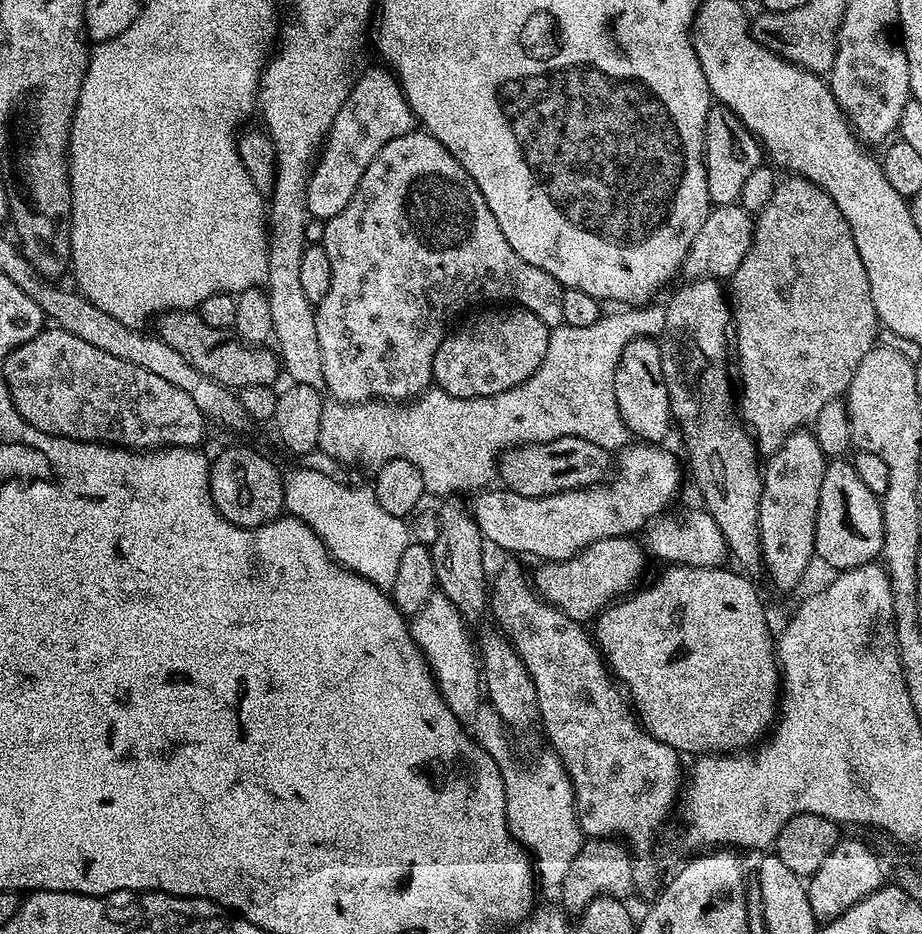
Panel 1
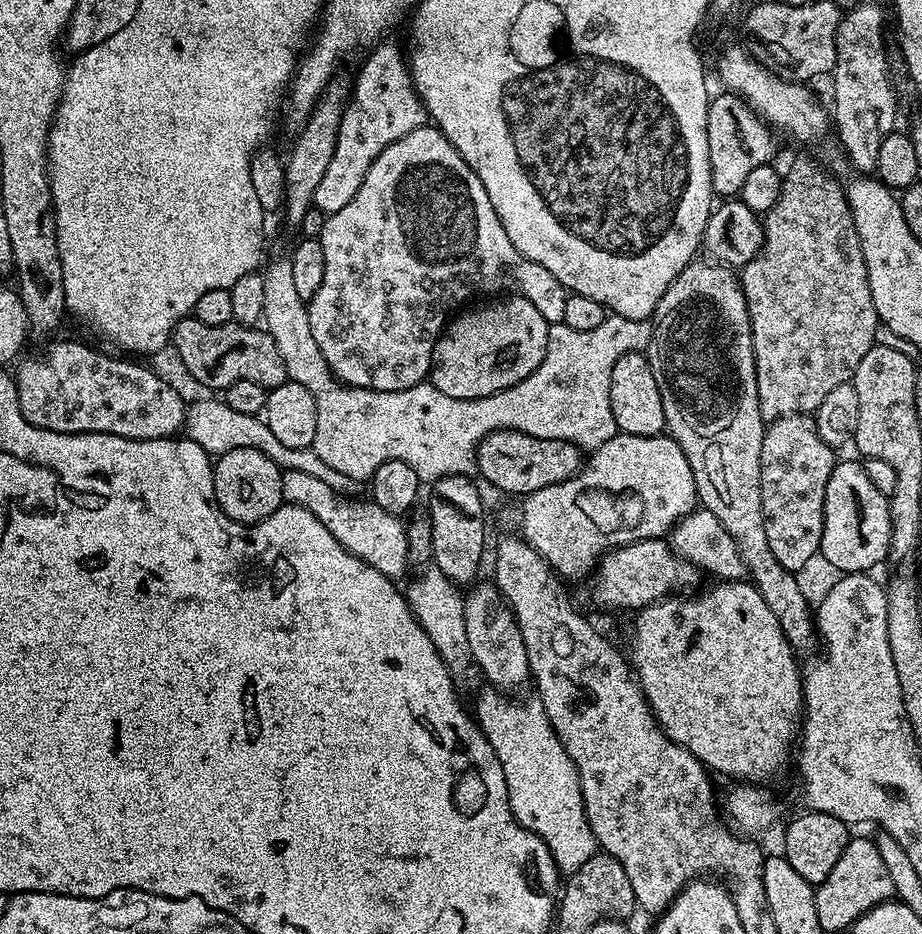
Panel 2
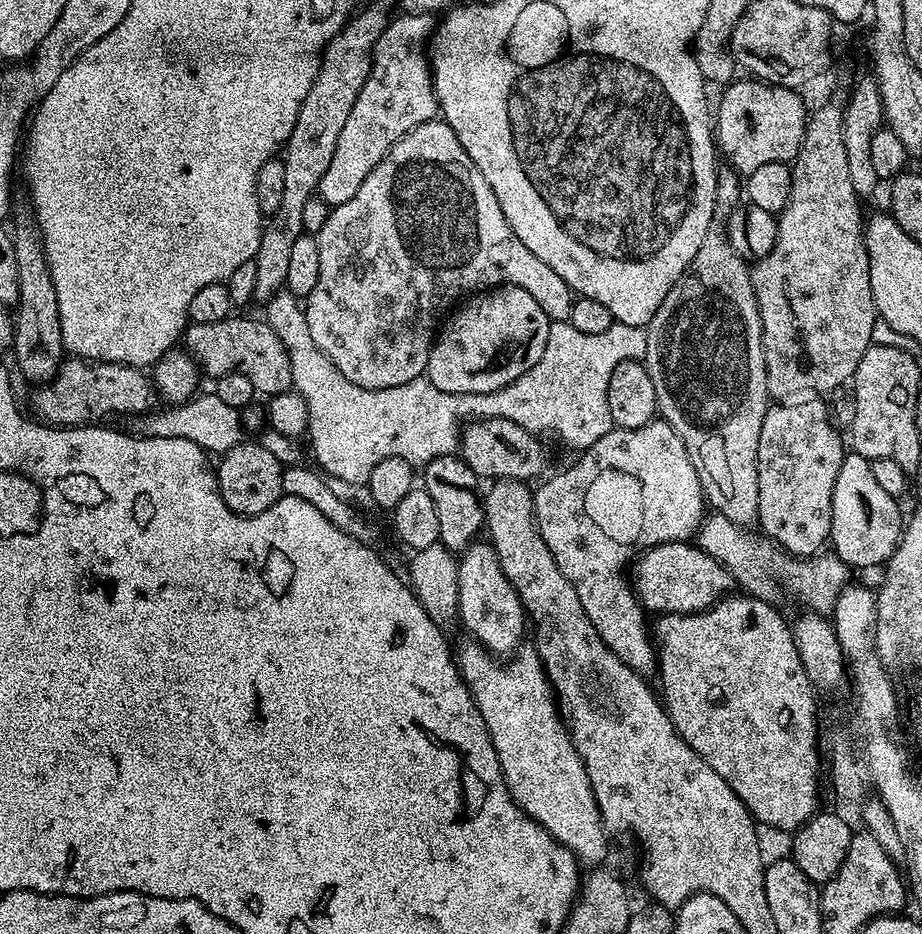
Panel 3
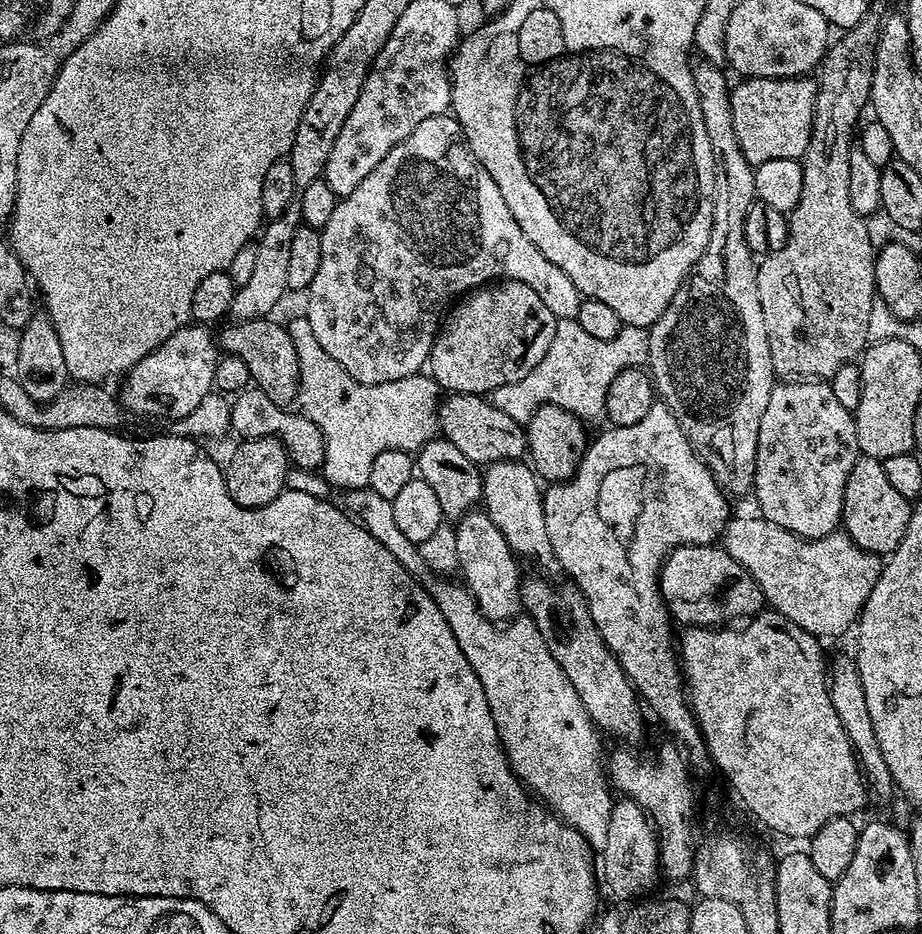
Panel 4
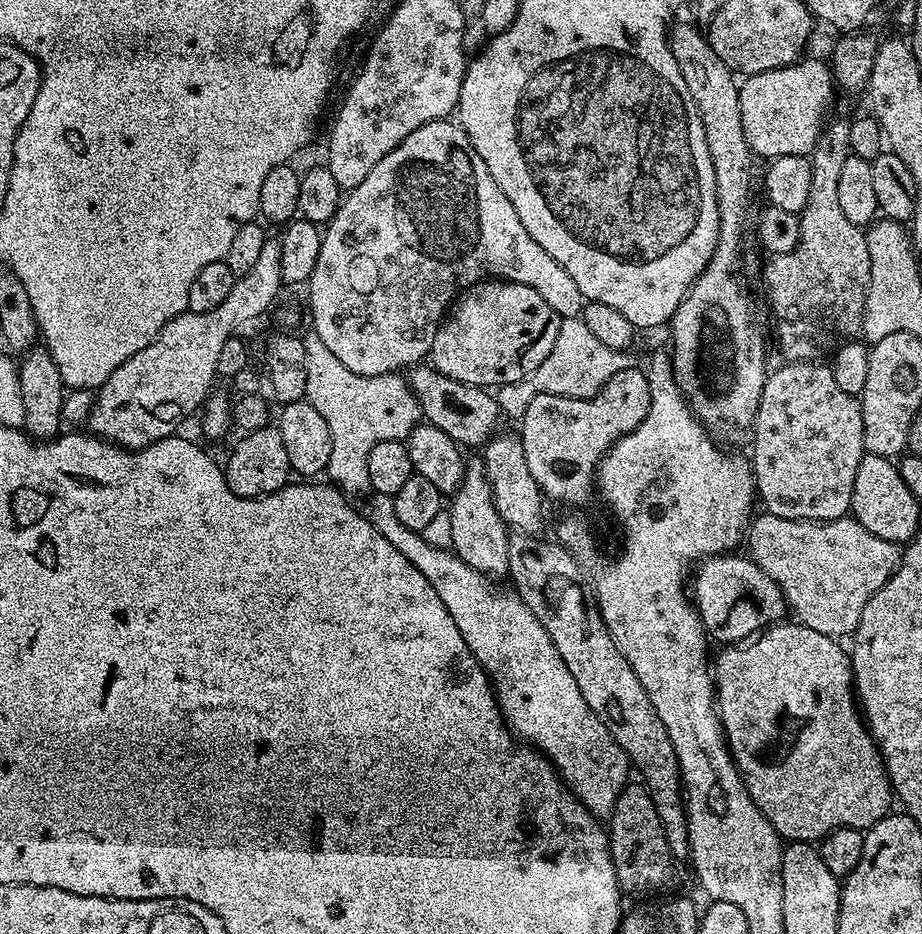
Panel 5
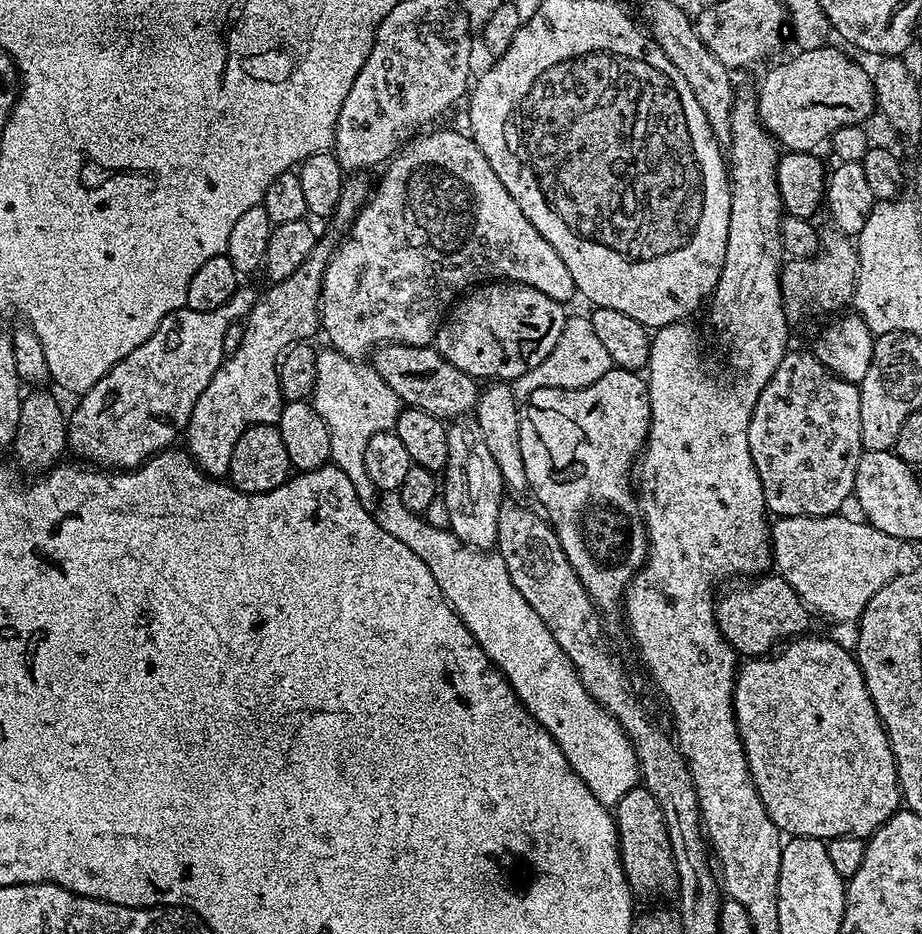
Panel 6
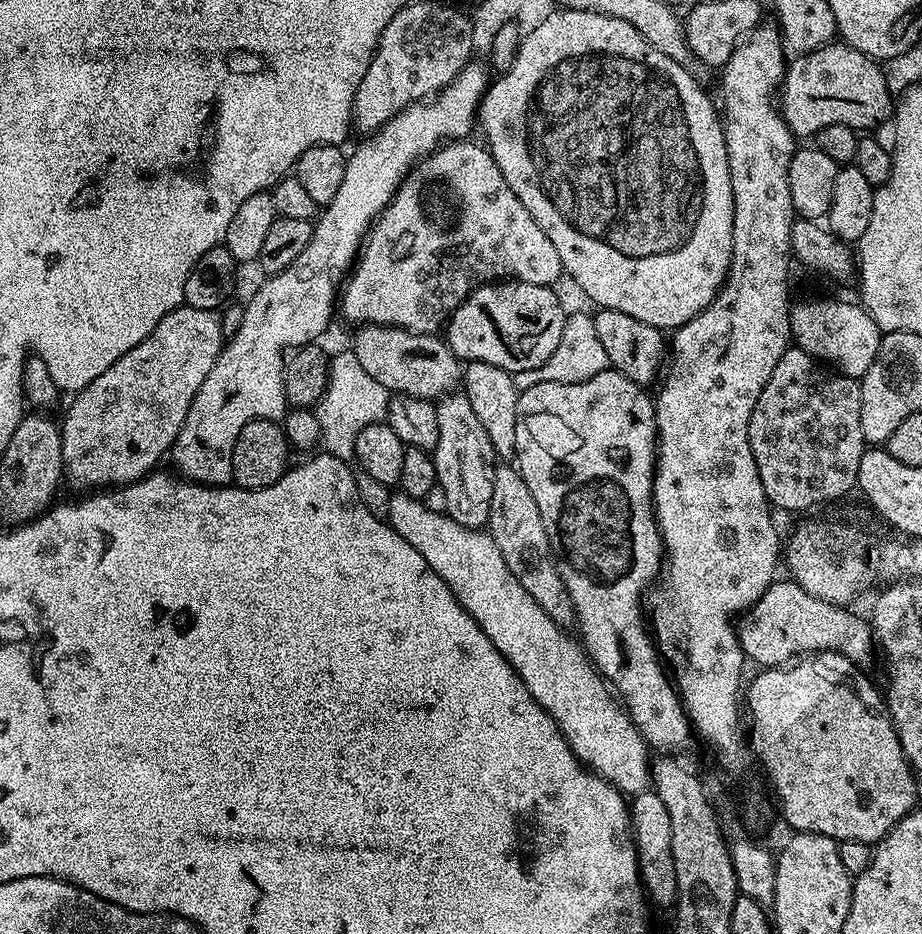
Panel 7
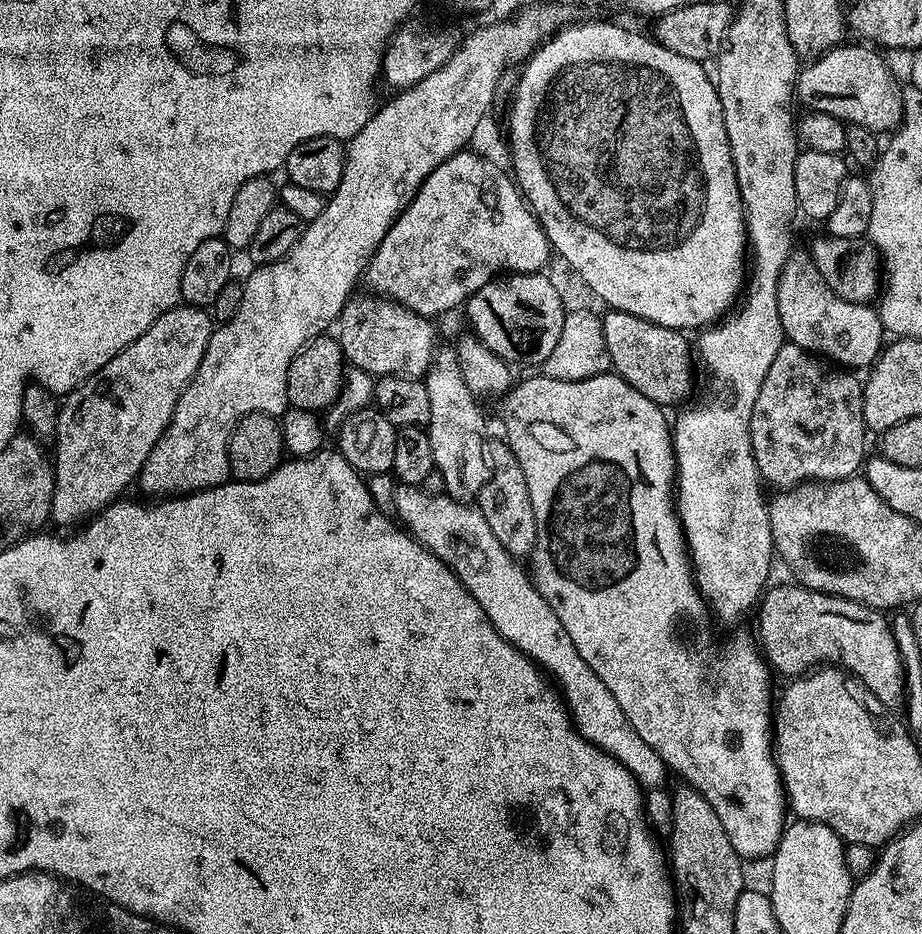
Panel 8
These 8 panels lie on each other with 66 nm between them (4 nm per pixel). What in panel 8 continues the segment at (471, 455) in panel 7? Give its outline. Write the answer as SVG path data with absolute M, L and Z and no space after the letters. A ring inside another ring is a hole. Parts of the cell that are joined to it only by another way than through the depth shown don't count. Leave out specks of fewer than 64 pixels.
M437 347L434 363L423 377L426 395L430 398L430 418L426 425L435 471L444 479L443 491L453 500L472 502L479 497L490 475L490 461L484 436L484 416L477 397L472 395L466 378L458 366L455 347Z

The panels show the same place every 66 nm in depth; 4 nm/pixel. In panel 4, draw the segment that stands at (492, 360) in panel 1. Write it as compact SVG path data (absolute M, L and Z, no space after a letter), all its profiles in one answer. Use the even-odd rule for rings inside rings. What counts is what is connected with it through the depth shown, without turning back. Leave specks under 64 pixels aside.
M517 280L489 282L451 305L432 344L427 371L445 393L490 394L498 386L526 378L542 362L556 322L554 313L530 286Z

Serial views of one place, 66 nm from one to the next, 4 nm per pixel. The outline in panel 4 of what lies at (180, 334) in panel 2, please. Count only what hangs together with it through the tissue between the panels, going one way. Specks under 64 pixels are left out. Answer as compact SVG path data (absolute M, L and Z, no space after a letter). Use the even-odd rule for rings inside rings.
M265 318L262 320L242 320L239 322L229 323L229 328L224 333L219 333L218 344L225 353L237 355L246 362L246 367L251 376L251 383L255 387L266 392L267 397L271 401L276 402L281 406L288 404L297 399L300 395L300 371L298 370L298 350L294 350L294 342L290 338L287 327L283 323L275 324L275 319Z

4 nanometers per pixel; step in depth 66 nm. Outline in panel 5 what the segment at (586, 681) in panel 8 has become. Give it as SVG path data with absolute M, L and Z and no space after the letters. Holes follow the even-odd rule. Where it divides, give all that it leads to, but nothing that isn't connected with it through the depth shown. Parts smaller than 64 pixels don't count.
M372 492L363 505L362 515L386 538L386 542L403 554L415 568L422 572L426 582L434 586L434 594L442 600L442 606L454 618L454 626L458 626L458 634L462 634L462 642L474 654L474 658L484 667L491 683L492 690L496 694L496 705L500 707L500 713L504 716L504 722L508 725L513 736L519 738L525 745L531 746L537 752L548 757L556 769L559 777L564 782L565 788L584 805L584 809L597 818L608 818L614 810L615 802L625 785L629 783L630 765L628 755L614 742L610 730L586 706L586 698L582 698L582 690L578 690L578 682L574 682L574 674L566 670L566 662L554 650L554 642L550 642L550 634L542 630L542 622L530 614L526 602L515 590L503 592L495 588L489 577L483 576L478 570L474 570L462 558L451 550L435 548L430 542L424 540L423 535L415 532L402 524L394 510L393 497Z

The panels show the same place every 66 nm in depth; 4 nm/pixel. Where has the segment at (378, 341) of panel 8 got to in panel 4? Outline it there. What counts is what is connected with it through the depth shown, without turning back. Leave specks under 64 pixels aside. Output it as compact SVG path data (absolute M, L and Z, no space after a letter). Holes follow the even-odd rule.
M454 392L445 395L438 404L438 432L443 439L454 442L470 462L487 466L499 460L520 460L528 446L525 425L510 414L502 414L491 399L474 392Z

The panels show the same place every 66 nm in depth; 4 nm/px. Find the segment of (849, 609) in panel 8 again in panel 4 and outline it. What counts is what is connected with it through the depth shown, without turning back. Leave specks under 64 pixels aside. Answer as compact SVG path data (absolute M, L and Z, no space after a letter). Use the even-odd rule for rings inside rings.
M684 544L669 552L660 567L660 593L673 621L684 626L710 628L740 622L763 612L766 601L758 582L723 546Z

